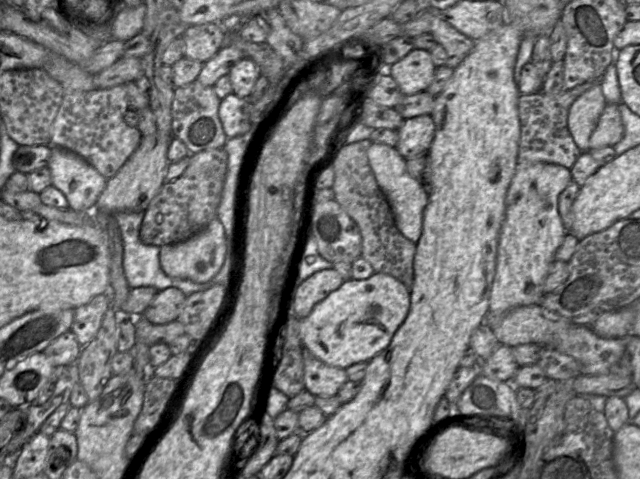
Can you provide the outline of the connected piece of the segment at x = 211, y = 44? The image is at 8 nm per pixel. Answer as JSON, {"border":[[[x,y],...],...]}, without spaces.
{"border":[[[206,23],[185,27],[180,38],[184,42],[184,57],[200,63],[206,63],[213,58],[221,48],[225,38],[225,31],[220,23]]]}

